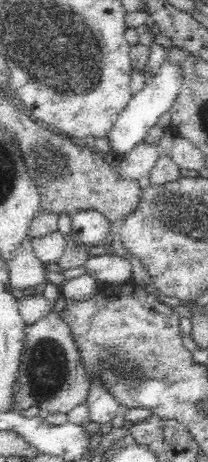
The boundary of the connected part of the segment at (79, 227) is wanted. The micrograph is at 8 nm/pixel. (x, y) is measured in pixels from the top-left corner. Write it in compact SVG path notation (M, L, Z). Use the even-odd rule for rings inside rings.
M78 210L71 217L71 233L67 238L88 246L110 245L109 222L99 211Z

